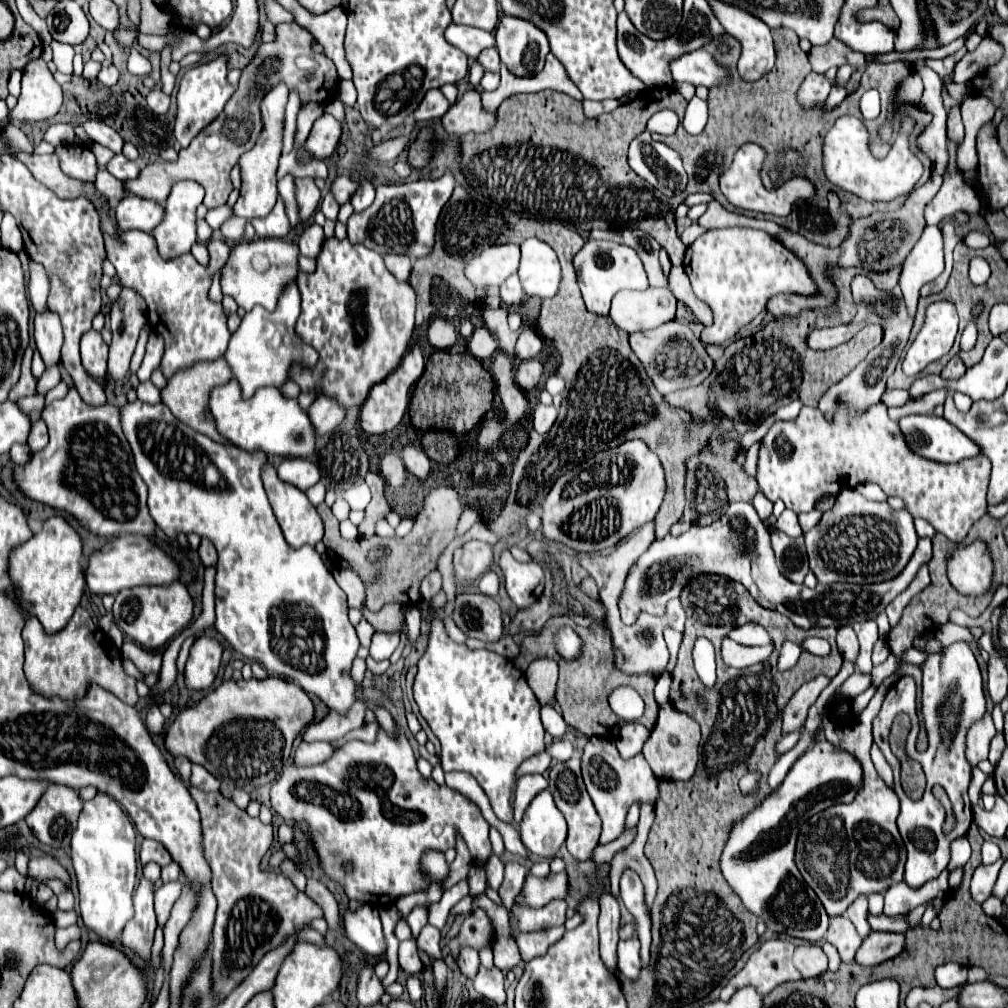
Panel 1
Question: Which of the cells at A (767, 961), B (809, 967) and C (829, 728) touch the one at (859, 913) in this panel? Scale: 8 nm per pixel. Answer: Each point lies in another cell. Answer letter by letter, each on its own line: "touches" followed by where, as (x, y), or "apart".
A: apart
B: apart
C: touches (854, 902)

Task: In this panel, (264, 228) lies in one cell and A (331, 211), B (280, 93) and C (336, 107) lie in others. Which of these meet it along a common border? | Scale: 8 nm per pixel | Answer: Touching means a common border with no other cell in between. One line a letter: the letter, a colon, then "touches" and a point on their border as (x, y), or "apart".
A: apart
B: touches (269, 211)
C: apart

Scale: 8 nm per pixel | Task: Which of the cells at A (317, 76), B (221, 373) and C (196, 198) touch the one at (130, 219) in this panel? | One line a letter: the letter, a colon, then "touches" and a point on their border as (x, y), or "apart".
A: touches (146, 198)
B: apart
C: touches (162, 220)

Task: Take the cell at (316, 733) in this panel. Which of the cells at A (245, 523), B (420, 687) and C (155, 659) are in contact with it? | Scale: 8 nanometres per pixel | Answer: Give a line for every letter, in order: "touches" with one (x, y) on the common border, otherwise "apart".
A: touches (347, 711)
B: apart
C: apart

